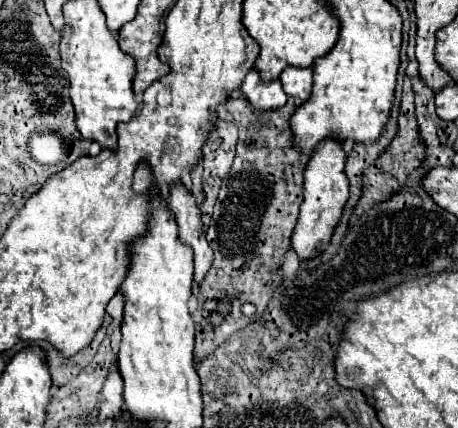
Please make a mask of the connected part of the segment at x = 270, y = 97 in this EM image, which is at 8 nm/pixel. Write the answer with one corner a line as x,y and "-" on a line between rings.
250,71
242,85
240,91
244,95
244,99
258,111
270,111
270,109
280,109
286,103
286,95
280,87
280,79
278,83
260,83
260,75
256,75
256,71

